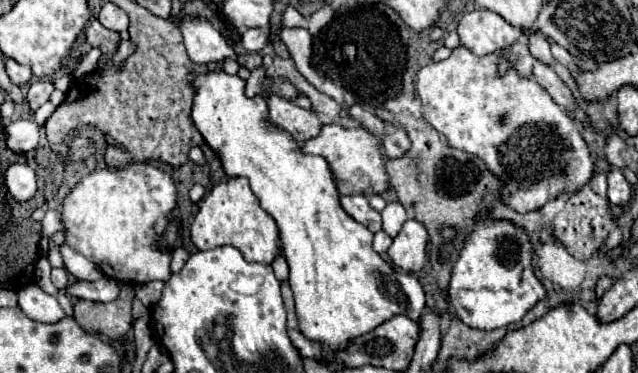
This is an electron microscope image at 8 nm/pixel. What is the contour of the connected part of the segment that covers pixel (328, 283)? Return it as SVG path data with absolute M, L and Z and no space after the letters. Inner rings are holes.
M210 71L198 75L192 81L196 89L192 119L206 139L206 143L218 153L224 171L230 177L248 177L254 195L258 197L262 209L276 221L282 255L290 267L290 287L294 291L296 315L300 321L300 331L308 339L322 341L328 351L346 347L356 335L368 333L386 321L386 313L410 313L412 321L418 321L424 311L424 291L418 279L398 267L386 263L372 249L372 231L362 223L354 221L338 201L338 189L334 185L330 167L324 157L304 155L296 141L284 131L266 121L268 105L264 97L246 97L244 85L238 75L226 75L224 71Z

